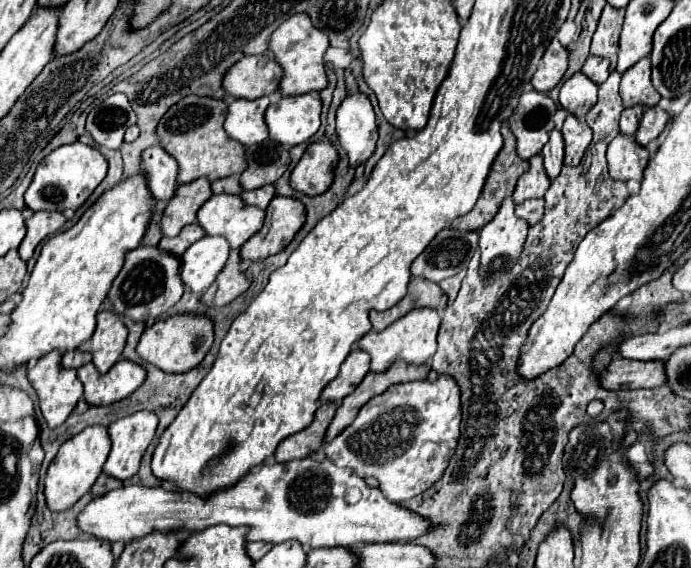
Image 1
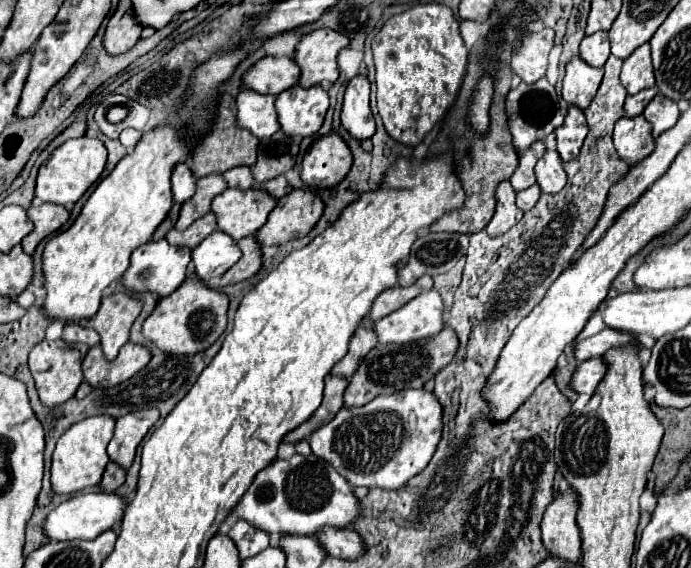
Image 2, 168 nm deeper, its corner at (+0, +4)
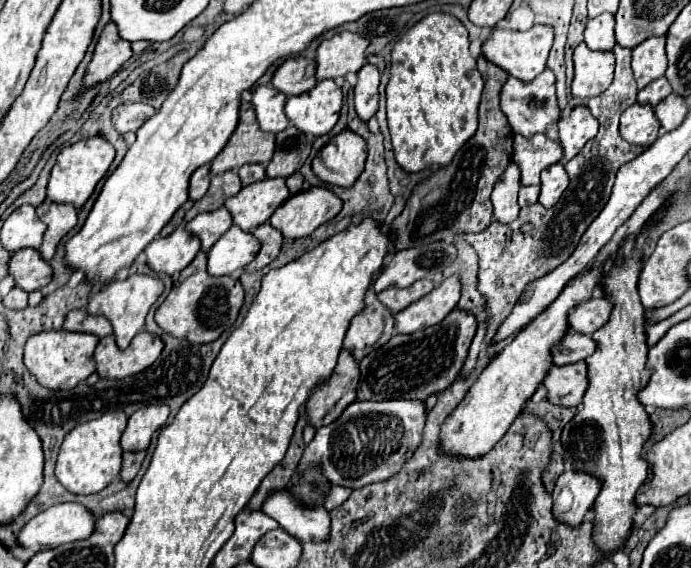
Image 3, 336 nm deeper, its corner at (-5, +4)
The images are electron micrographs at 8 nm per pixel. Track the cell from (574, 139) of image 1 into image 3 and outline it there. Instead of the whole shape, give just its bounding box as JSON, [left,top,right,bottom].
[558,106,598,160]

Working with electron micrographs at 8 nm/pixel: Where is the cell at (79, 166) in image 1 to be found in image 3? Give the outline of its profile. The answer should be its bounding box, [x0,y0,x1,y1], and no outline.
[48,136,114,208]

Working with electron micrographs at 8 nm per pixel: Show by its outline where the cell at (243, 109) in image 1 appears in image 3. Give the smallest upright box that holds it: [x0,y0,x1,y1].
[252,86,288,134]

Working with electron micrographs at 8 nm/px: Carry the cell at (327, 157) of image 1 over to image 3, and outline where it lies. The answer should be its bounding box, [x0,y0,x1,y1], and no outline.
[312,130,366,186]

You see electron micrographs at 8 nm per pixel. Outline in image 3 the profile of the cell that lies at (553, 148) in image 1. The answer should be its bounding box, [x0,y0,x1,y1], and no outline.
[538,162,568,208]

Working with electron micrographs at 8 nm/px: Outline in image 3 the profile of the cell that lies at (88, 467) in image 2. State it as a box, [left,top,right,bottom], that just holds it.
[56,412,128,494]

